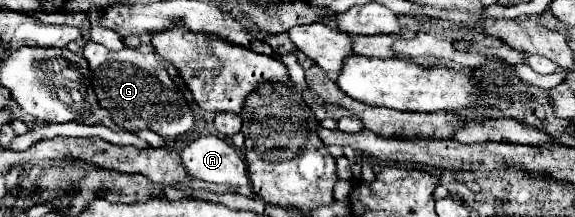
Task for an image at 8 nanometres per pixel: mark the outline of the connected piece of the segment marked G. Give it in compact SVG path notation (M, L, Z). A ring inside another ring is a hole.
M87 41L83 57L89 61L93 73L93 89L101 107L109 109L113 121L125 129L151 129L161 137L181 137L193 129L195 119L185 95L177 89L175 81L165 67L159 65L159 55L145 55L139 49L107 51L103 45ZM187 107L187 113L185 113Z

